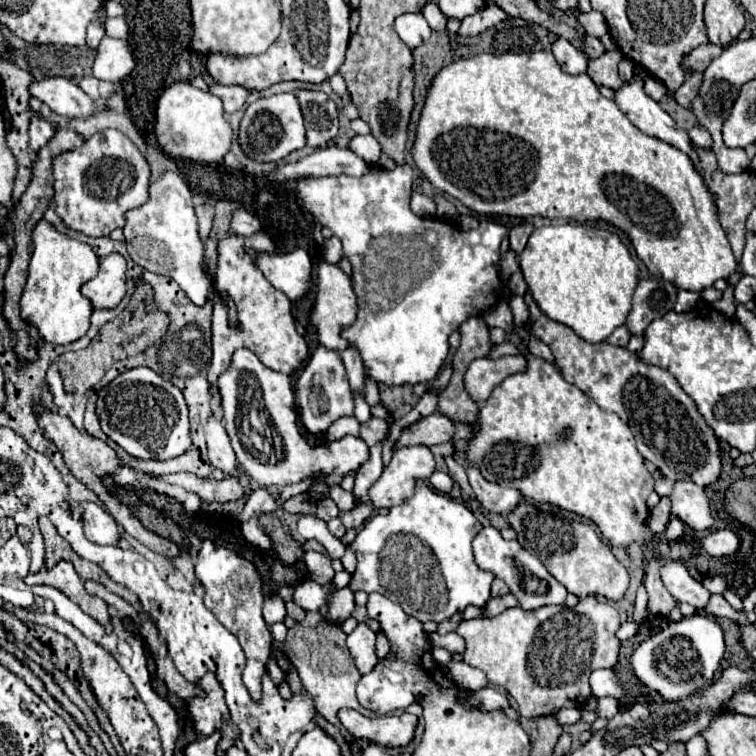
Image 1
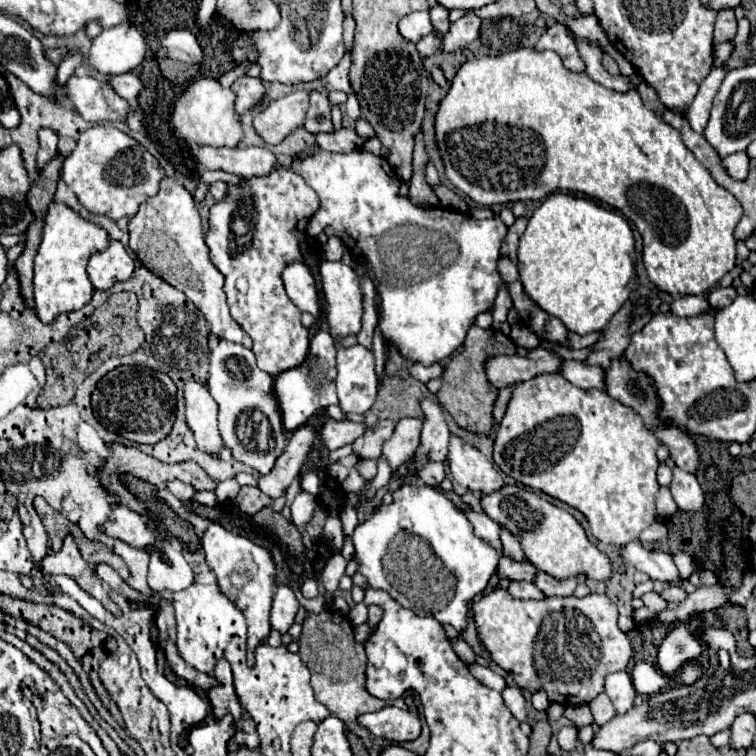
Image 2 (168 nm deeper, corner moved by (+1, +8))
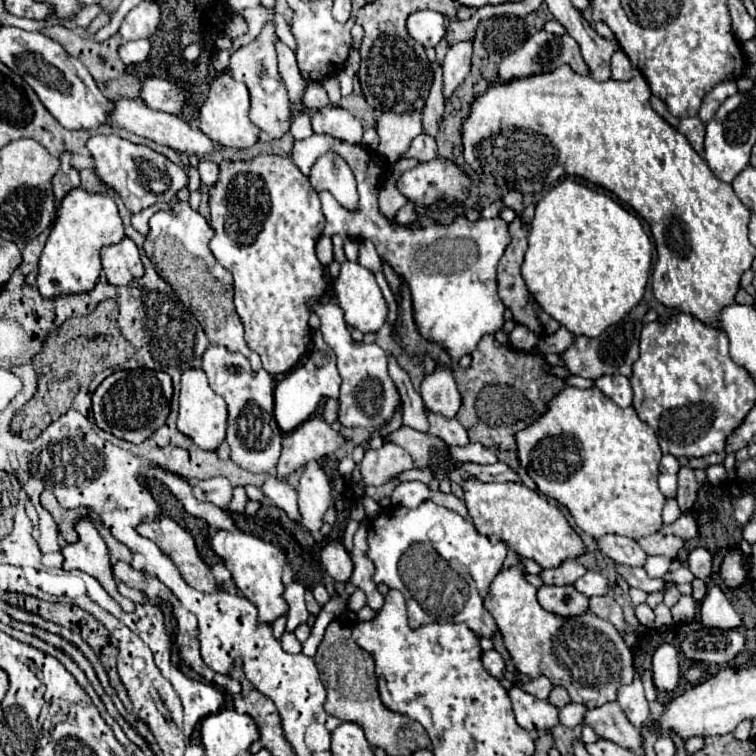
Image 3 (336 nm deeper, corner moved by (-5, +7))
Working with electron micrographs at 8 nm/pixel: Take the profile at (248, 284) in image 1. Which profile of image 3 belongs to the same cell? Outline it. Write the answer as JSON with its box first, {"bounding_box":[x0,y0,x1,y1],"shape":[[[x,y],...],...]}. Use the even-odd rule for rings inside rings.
{"bounding_box":[210,156,324,374],"shape":[[[256,156],[248,162],[222,162],[220,180],[210,190],[210,226],[214,238],[210,250],[214,258],[234,276],[234,306],[244,324],[248,346],[260,354],[268,374],[290,372],[310,346],[310,310],[306,302],[324,294],[324,270],[314,246],[324,228],[322,202],[310,180],[294,166],[288,156]]]}

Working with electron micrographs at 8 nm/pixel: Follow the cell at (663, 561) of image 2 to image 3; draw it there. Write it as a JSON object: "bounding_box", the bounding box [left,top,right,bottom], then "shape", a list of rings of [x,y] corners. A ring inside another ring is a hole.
{"bounding_box":[598,536,648,566],"shape":[[[606,536],[598,540],[600,550],[610,556],[616,564],[624,566],[644,566],[648,560],[648,554],[640,548],[640,544],[626,536]]]}

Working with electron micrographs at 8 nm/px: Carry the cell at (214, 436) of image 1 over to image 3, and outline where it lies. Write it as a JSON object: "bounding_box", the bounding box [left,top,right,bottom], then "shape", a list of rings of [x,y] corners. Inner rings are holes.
{"bounding_box":[178,370,228,450],"shape":[[[186,370],[182,374],[182,386],[180,386],[180,414],[178,414],[178,430],[192,438],[196,446],[202,450],[216,450],[224,438],[226,438],[226,426],[228,426],[228,410],[222,396],[214,394],[214,390],[208,386],[208,378],[202,370]]]}

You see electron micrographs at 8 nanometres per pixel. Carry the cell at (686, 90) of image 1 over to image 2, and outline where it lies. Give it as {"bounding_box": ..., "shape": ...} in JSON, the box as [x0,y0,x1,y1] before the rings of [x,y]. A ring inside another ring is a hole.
{"bounding_box":[714,41,734,67],"shape":[[[728,41],[726,43],[718,43],[714,47],[714,67],[724,63],[732,55],[732,51],[734,51],[734,43],[728,43]]]}

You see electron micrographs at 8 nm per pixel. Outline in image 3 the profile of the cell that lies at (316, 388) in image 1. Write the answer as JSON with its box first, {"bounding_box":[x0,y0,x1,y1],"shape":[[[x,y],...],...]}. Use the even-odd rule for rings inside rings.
{"bounding_box":[274,330,342,434],"shape":[[[316,330],[312,348],[306,356],[306,364],[300,364],[300,370],[296,366],[290,374],[286,374],[286,378],[282,382],[276,384],[274,418],[280,426],[280,430],[286,434],[296,430],[302,422],[306,422],[312,416],[312,412],[318,408],[318,404],[324,398],[338,398],[340,396],[340,384],[342,384],[342,378],[340,378],[336,362],[334,362],[334,352],[330,350],[330,346],[326,346],[322,332]]]}

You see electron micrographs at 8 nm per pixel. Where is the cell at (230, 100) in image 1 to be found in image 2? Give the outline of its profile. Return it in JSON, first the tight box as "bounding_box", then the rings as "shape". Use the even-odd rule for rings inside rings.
{"bounding_box":[232,75,266,115],"shape":[[[248,75],[238,77],[234,81],[232,89],[238,95],[238,99],[236,99],[236,113],[238,115],[244,115],[246,111],[254,109],[262,101],[262,97],[266,95],[264,81],[260,81],[258,77],[248,77]]]}

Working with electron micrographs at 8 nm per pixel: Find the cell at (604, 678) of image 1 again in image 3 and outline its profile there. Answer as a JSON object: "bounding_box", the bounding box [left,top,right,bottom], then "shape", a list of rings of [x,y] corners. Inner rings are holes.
{"bounding_box":[618,676,650,728],"shape":[[[636,676],[632,684],[624,684],[618,688],[618,704],[636,728],[640,728],[648,720],[650,710],[648,710],[648,702],[644,698],[644,688],[642,688],[640,676]]]}

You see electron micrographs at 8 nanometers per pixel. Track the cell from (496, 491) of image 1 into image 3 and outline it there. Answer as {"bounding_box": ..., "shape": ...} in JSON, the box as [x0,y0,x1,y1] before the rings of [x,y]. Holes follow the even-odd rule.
{"bounding_box":[428,412,470,446],"shape":[[[428,412],[428,418],[430,418],[430,434],[442,438],[446,444],[458,444],[458,446],[470,444],[468,432],[458,420],[446,420],[446,418],[442,418],[438,414],[430,414],[430,412]]]}

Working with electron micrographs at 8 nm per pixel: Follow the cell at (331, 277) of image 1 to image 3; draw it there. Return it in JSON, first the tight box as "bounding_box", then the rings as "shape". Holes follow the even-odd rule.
{"bounding_box":[334,260,388,334],"shape":[[[346,260],[342,264],[338,278],[334,278],[334,292],[336,292],[338,306],[344,310],[344,318],[346,318],[348,326],[358,328],[360,332],[366,334],[366,332],[378,332],[382,328],[382,324],[386,322],[388,306],[386,306],[386,300],[378,288],[378,284],[376,284],[376,278],[358,262]]]}

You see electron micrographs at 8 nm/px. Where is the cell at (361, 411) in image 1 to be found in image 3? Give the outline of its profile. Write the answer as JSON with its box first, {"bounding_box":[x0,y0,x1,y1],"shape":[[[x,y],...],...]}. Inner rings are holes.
{"bounding_box":[308,298,400,426],"shape":[[[312,298],[308,302],[310,312],[318,314],[322,326],[320,332],[324,334],[326,344],[334,350],[338,358],[338,372],[342,376],[342,388],[340,388],[340,412],[338,420],[344,426],[380,426],[388,422],[394,414],[394,408],[400,402],[400,396],[396,392],[396,386],[392,378],[388,376],[388,358],[384,350],[376,344],[360,344],[354,342],[346,322],[342,308],[336,302],[322,302],[320,298]]]}

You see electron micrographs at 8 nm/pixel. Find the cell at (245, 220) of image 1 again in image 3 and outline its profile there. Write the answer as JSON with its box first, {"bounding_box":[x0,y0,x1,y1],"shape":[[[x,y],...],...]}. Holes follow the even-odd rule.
{"bounding_box":[198,160,220,188],"shape":[[[200,160],[198,172],[200,172],[202,184],[206,184],[208,188],[212,188],[212,186],[218,182],[218,172],[220,172],[218,164],[214,164],[214,162],[210,162],[210,160]]]}

